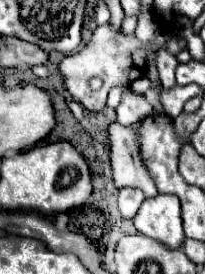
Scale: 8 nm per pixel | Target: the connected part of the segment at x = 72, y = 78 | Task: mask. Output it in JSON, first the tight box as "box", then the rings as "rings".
{"box":[59,25,145,111],"rings":[[[101,25],[93,31],[91,41],[81,51],[67,55],[59,63],[59,71],[63,75],[65,89],[75,101],[79,101],[89,111],[101,111],[113,87],[131,85],[143,75],[145,55],[145,47],[137,41],[135,35],[123,35],[121,31],[113,31],[109,25]]]}

